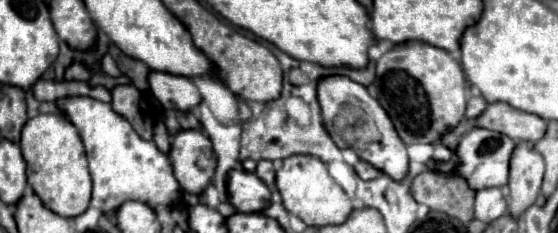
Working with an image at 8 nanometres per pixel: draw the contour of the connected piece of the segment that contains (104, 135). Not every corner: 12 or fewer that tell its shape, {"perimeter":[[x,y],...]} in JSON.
{"perimeter":[[56,104],[80,130],[90,206],[180,202],[168,156],[110,104]]}

